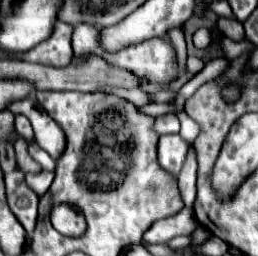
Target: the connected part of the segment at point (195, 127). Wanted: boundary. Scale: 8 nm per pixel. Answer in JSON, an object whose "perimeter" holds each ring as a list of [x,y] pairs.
{"perimeter":[[[182,111],[177,115],[181,123],[181,129],[179,134],[189,144],[192,144],[200,133],[199,125],[189,117],[185,111]]]}

